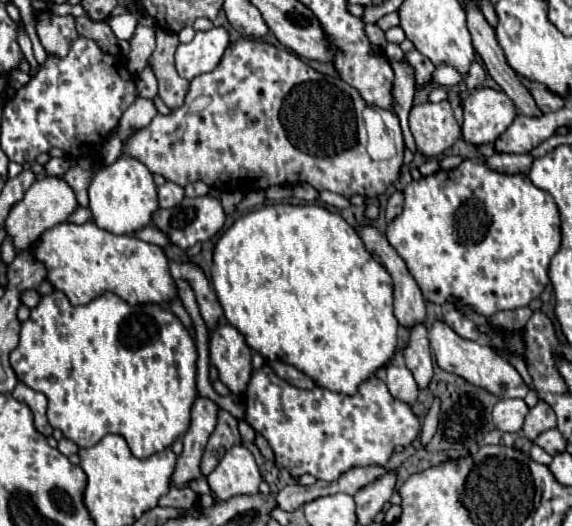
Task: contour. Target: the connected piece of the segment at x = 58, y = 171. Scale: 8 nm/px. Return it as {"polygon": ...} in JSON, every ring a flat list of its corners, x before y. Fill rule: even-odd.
{"polygon":[[66,157,64,159,50,159,44,167,46,167,48,175,62,175,68,171,68,159]]}

